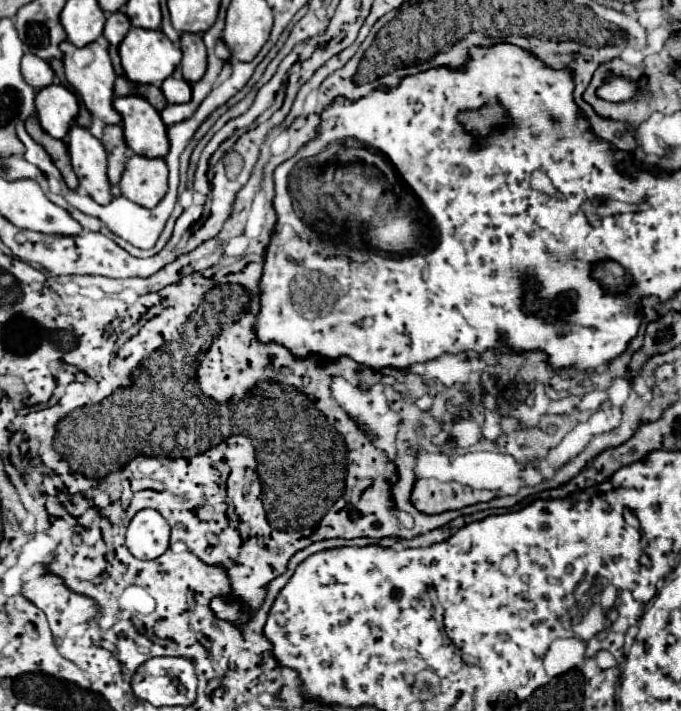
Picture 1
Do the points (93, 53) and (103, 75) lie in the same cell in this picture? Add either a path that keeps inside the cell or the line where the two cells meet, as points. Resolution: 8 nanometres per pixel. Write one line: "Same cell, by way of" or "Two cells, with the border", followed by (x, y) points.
Same cell, by way of (98, 62)

